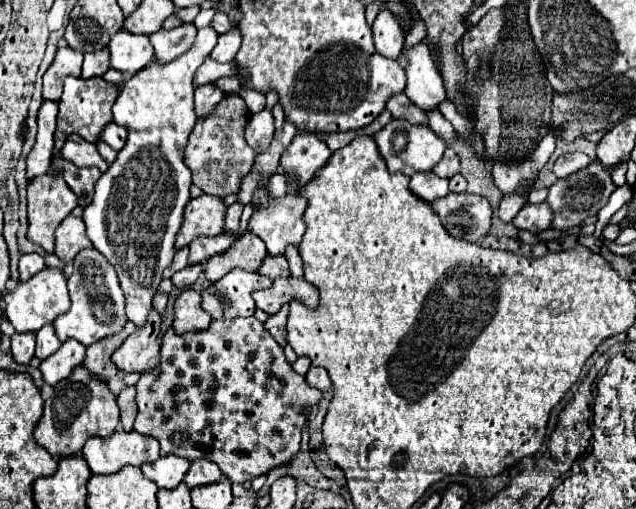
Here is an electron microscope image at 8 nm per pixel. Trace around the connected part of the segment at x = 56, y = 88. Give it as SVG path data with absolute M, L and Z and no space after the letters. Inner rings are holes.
M68 45L60 47L56 51L56 57L54 57L52 65L48 67L48 71L44 75L44 93L42 93L44 99L58 101L60 95L62 95L62 83L64 83L64 79L68 75L80 77L82 57L84 57L84 53L80 49L70 49Z

